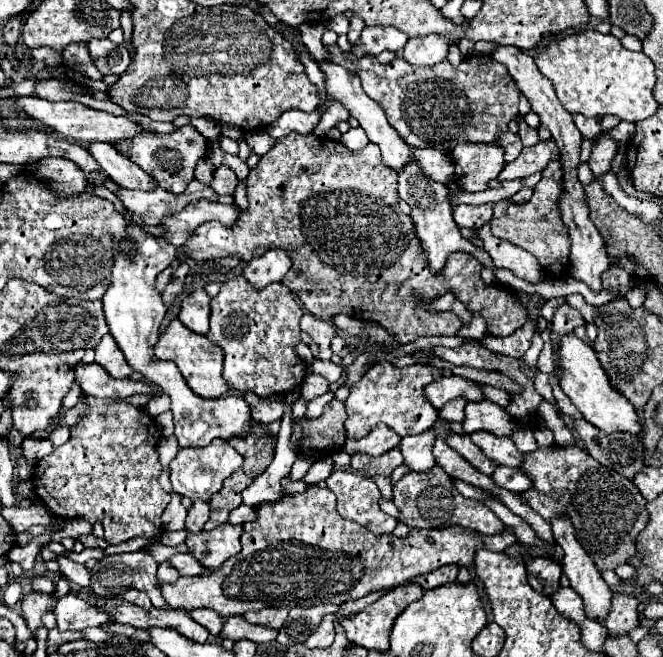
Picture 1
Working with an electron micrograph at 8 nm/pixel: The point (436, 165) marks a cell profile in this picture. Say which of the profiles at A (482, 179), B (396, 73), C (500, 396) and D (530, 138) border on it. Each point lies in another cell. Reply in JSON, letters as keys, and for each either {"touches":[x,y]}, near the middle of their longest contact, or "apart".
{"A":{"touches":[453,166]},"B":{"touches":[431,147]},"C":"apart","D":"apart"}

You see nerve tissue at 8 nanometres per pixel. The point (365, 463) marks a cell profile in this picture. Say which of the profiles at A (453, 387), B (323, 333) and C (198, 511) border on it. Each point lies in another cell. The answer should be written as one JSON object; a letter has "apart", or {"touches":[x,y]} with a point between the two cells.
{"A":"apart","B":"apart","C":"apart"}

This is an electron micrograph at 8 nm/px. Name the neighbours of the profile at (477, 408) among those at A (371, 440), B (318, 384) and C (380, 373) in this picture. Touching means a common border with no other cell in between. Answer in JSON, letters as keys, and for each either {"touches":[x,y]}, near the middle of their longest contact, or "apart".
{"A":"apart","B":"apart","C":"apart"}

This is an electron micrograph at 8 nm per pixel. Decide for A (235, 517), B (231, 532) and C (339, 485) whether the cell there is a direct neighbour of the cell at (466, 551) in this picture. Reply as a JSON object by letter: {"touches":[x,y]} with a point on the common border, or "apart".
{"A":{"touches":[251,520]},"B":{"touches":[231,556]},"C":{"touches":[353,520]}}

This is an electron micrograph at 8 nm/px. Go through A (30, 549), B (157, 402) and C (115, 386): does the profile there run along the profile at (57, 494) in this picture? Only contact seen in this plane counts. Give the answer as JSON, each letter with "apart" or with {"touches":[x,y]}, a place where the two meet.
{"A":"apart","B":{"touches":[148,413]},"C":{"touches":[95,397]}}

